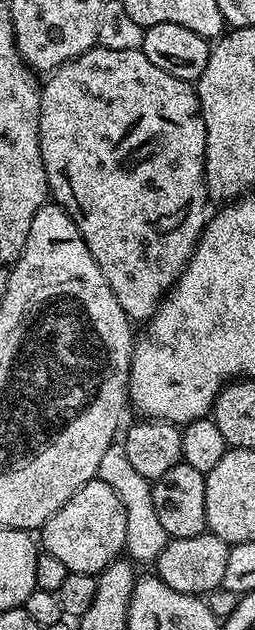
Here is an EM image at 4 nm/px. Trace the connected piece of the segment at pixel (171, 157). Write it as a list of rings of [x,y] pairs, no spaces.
[[[95,47],[54,70],[45,78],[41,90],[38,138],[46,182],[50,184],[50,197],[61,205],[62,210],[76,223],[84,243],[88,243],[88,251],[92,251],[92,259],[96,259],[100,271],[104,271],[104,279],[108,279],[108,287],[112,287],[112,295],[116,295],[126,316],[131,322],[145,323],[157,313],[163,297],[169,294],[178,277],[185,271],[194,248],[198,246],[198,237],[206,228],[208,220],[206,128],[202,118],[202,108],[198,102],[197,88],[191,82],[176,79],[176,75],[168,75],[168,71],[160,71],[160,67],[155,67],[141,49],[108,50]]]

